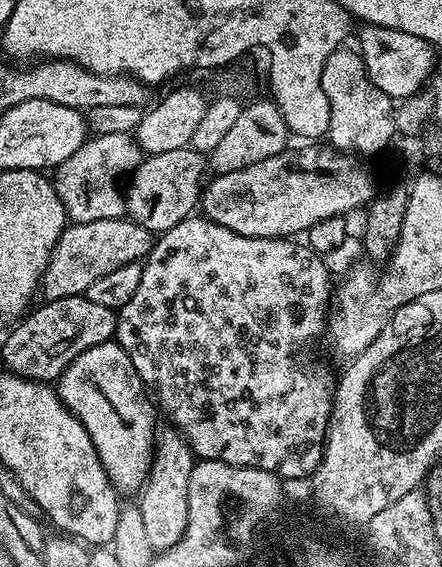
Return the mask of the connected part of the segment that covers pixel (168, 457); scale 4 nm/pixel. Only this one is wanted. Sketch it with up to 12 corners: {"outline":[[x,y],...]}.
{"outline":[[175,428],[159,434],[138,494],[153,551],[172,551],[187,525],[194,464]]}

